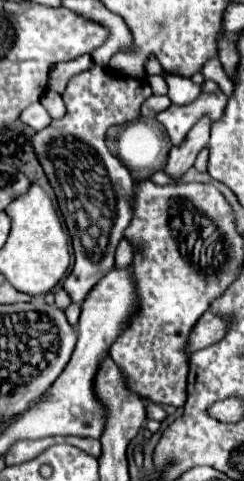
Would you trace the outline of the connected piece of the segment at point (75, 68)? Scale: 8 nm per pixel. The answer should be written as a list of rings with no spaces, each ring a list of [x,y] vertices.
[[[80,55],[72,61],[64,61],[52,67],[50,75],[48,75],[48,87],[56,93],[64,91],[64,85],[68,83],[70,77],[74,77],[76,73],[82,73],[84,69],[88,69],[88,65],[92,65],[92,57],[90,55]]]

